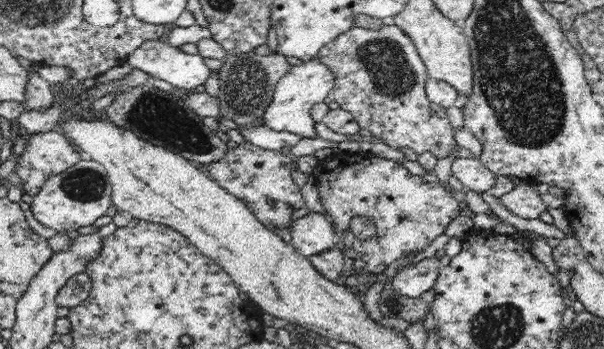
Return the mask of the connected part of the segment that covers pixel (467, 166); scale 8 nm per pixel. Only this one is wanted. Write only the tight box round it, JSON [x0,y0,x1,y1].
[451,157,496,194]

